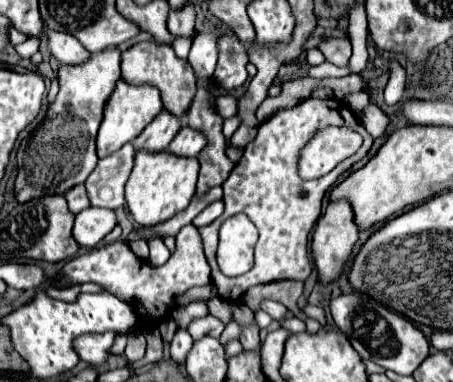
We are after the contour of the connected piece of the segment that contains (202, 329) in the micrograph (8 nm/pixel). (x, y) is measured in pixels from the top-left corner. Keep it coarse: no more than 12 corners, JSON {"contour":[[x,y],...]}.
{"contour":[[211,314],[191,320],[193,340],[219,338],[225,324]]}

